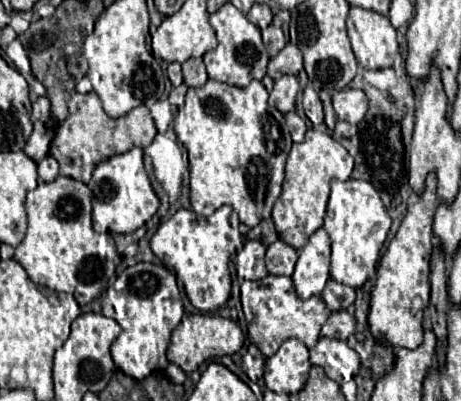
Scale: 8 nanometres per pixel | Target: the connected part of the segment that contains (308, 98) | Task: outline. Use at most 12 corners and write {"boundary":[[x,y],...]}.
{"boundary":[[311,86],[303,92],[303,110],[313,126],[323,124],[323,106]]}

